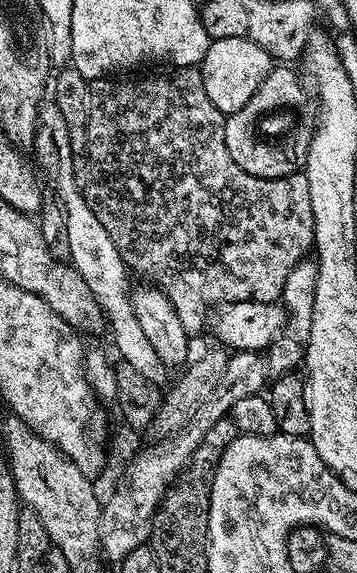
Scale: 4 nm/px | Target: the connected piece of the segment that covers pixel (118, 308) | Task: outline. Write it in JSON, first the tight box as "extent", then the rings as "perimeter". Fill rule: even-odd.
{"extent":[34,104,166,384],"perimeter":[[[55,104],[41,105],[40,125],[36,127],[34,151],[36,150],[36,158],[40,161],[41,168],[46,173],[52,174],[52,182],[56,185],[55,197],[65,210],[67,238],[70,240],[70,263],[86,280],[86,284],[104,311],[122,361],[136,368],[148,380],[157,384],[163,383],[166,362],[154,348],[154,344],[146,340],[146,332],[142,332],[142,324],[138,324],[138,316],[134,316],[130,285],[128,286],[130,271],[124,265],[124,255],[116,247],[114,240],[110,240],[110,232],[102,228],[102,220],[94,216],[94,212],[88,206],[85,191],[75,183],[74,150],[71,142],[66,120],[62,120],[60,109]]]}

